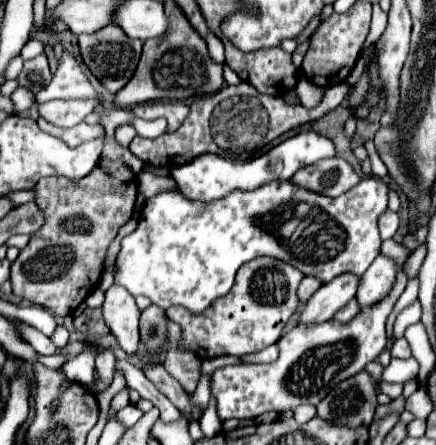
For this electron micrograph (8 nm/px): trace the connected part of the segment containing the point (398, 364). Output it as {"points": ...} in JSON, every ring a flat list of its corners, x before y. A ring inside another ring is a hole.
{"points":[[392,359,382,373,382,381,386,383,404,383,412,377,418,377,418,361,414,359]]}

